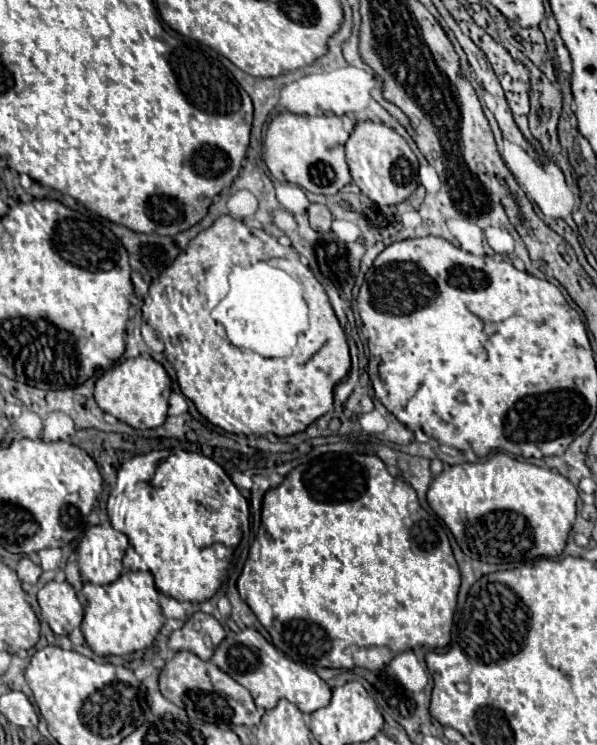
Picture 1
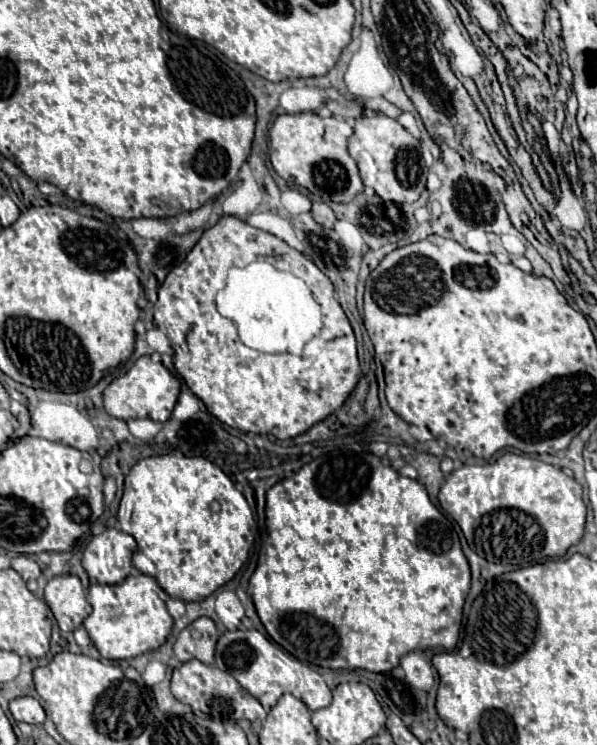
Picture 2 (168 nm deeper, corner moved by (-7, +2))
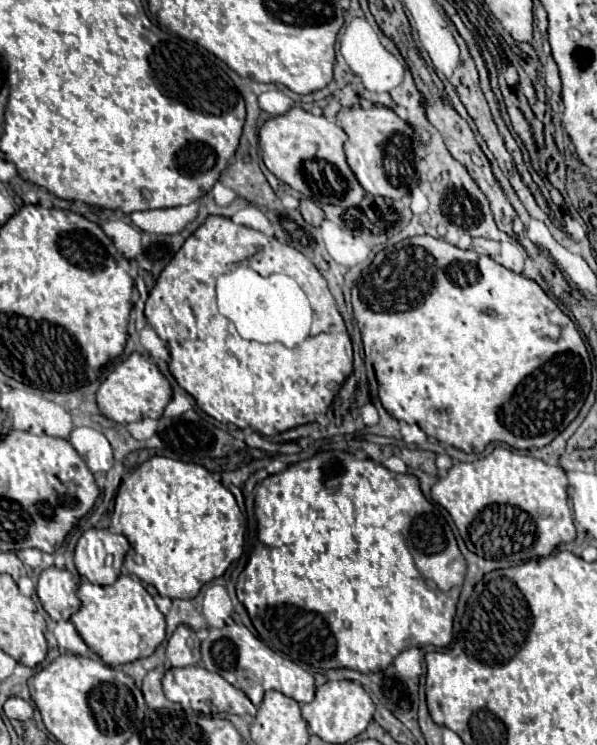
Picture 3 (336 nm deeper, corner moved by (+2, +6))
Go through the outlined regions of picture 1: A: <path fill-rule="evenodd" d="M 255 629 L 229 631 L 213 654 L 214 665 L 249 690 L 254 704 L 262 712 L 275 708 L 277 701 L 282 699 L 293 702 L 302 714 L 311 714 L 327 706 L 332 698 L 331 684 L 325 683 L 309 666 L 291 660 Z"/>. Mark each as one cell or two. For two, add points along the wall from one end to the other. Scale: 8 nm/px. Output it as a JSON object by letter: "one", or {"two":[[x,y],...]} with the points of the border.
{"A":"one"}

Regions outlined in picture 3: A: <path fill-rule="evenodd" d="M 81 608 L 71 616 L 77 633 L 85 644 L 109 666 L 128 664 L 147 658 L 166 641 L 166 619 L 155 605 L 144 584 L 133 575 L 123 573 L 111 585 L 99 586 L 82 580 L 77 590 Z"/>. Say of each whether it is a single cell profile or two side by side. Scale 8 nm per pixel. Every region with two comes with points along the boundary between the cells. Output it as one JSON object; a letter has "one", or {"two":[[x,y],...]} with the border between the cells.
{"A":"one"}

